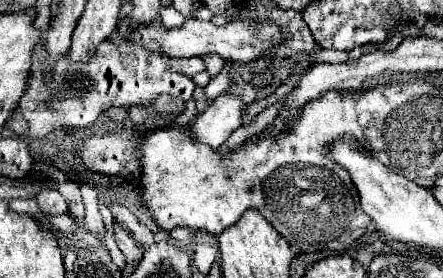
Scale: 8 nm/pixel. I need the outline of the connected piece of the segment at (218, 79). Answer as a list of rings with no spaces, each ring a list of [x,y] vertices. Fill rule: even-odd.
[[[228,64],[222,68],[222,72],[218,76],[214,76],[210,80],[210,84],[204,88],[204,96],[206,100],[214,100],[216,96],[220,96],[224,90],[228,90],[232,86],[232,78],[230,78],[230,72],[228,72]]]

